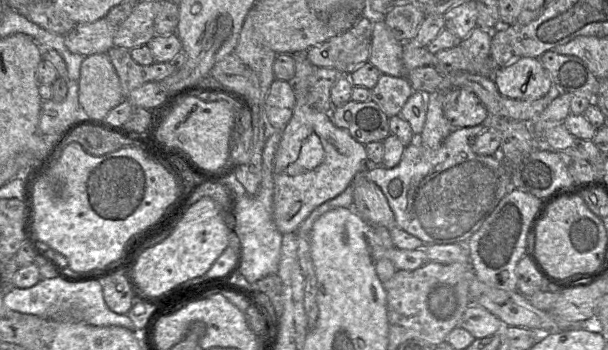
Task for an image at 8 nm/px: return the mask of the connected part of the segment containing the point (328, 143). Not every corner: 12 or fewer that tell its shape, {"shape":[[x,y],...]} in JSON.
{"shape":[[295,58],[296,104],[273,166],[272,217],[296,232],[378,166],[308,104],[317,67]]}

